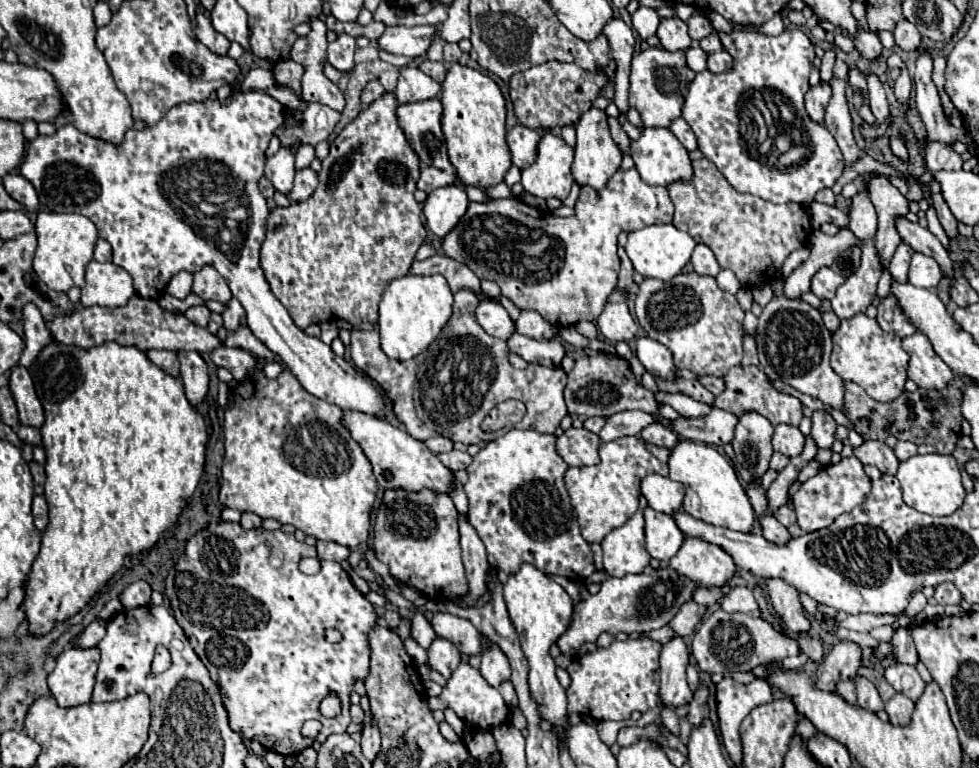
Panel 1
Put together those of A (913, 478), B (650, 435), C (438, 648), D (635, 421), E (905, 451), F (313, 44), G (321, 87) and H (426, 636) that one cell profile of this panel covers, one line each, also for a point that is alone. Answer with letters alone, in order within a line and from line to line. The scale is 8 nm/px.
A
B
C
D
E
F G
H

